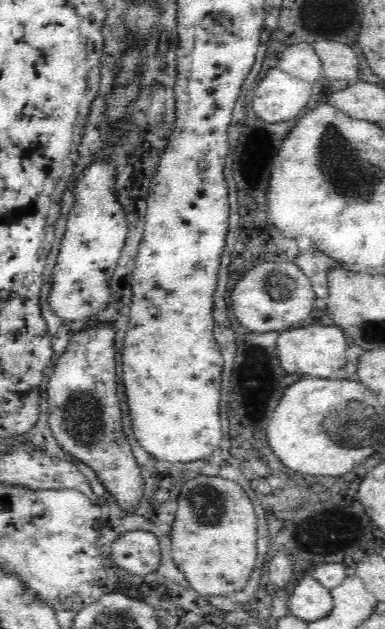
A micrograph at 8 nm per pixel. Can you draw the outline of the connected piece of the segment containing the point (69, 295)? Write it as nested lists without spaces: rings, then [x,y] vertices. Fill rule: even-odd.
[[[89,167],[83,175],[79,175],[77,191],[79,203],[69,217],[67,233],[61,245],[61,255],[55,269],[55,285],[51,291],[51,307],[63,319],[91,323],[97,321],[97,315],[103,313],[111,303],[111,277],[115,273],[115,265],[127,237],[127,221],[123,209],[111,195],[111,167]]]

